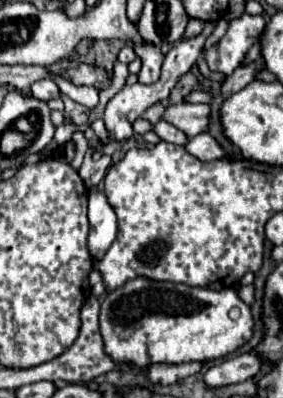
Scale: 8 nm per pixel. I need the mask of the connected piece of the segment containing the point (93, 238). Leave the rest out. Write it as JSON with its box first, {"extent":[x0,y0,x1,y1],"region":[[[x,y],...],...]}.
{"extent":[87,191,117,259],"region":[[[91,191],[87,209],[91,225],[87,237],[87,249],[95,259],[101,259],[117,237],[117,217],[101,191]]]}

